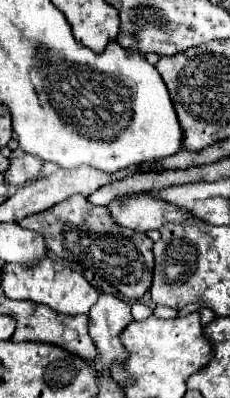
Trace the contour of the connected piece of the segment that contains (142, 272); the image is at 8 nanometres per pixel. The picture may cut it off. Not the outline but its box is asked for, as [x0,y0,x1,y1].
[19,194,153,300]

